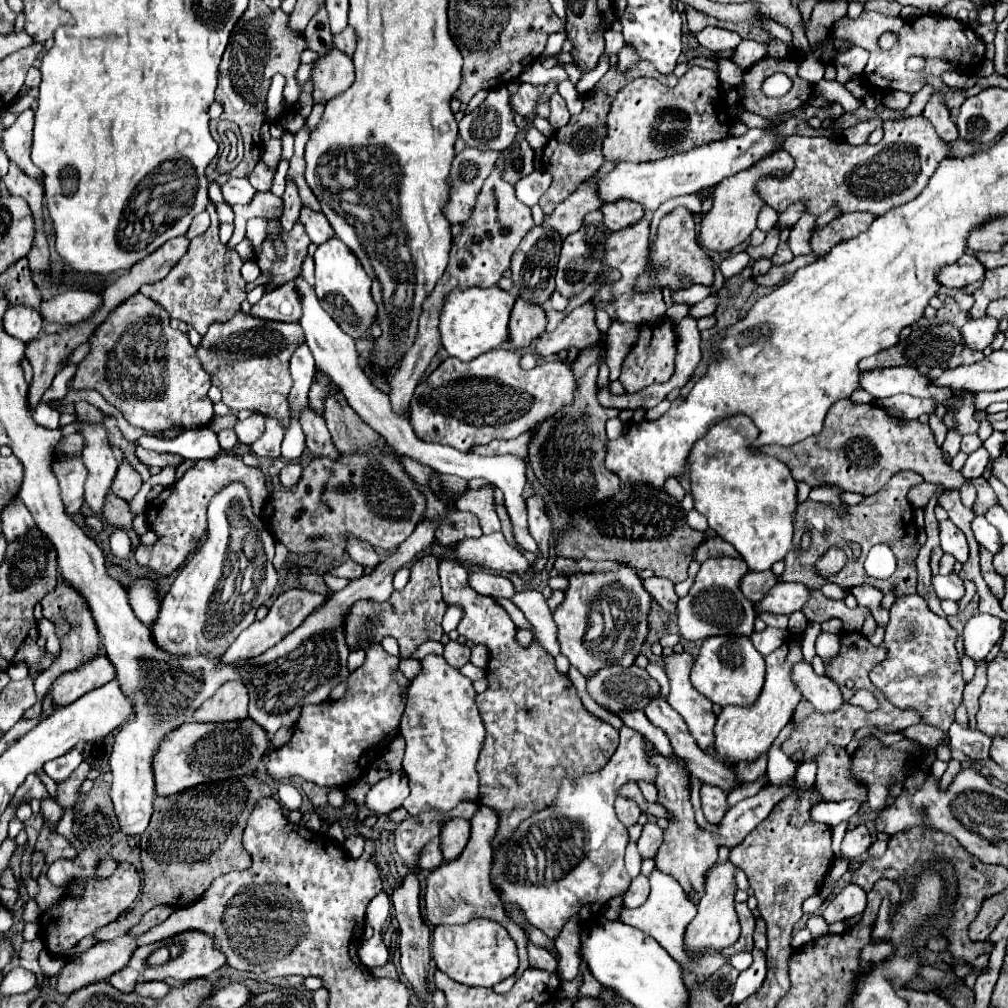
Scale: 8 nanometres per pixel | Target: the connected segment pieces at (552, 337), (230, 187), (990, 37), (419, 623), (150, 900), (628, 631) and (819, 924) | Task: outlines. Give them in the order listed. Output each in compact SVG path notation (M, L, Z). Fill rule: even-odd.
M586 302L574 308L552 332L544 332L536 342L536 354L552 356L562 350L584 350L600 342L600 332L594 326L594 306Z
M230 178L222 186L222 194L228 204L250 204L256 190L248 182L248 178Z
M993 21L990 24L981 25L976 30L975 33L983 40L985 44L993 43L997 29L997 23Z
M426 554L418 558L412 566L408 584L394 592L386 602L360 600L352 604L350 614L344 618L344 636L350 650L366 650L372 644L380 644L384 636L394 636L400 646L400 656L408 658L422 642L438 640L444 636L442 616L446 612L446 602L438 584L438 558Z
M250 774L200 784L168 798L154 798L154 814L140 838L140 854L144 864L142 894L134 902L132 910L100 928L96 936L100 940L112 940L126 934L148 910L158 904L186 908L202 896L214 878L232 870L250 868L252 860L242 848L242 832L254 804L266 796L272 796L270 786Z
M620 564L618 572L608 572L608 574L576 574L570 578L570 586L566 590L566 598L562 606L554 612L554 622L558 626L558 644L560 644L560 654L570 660L570 664L586 678L594 676L598 670L610 666L610 664L620 664L620 666L630 666L634 664L634 658L640 654L640 646L648 636L648 612L650 612L650 594L642 586L642 580L636 576L636 570L630 566ZM594 600L610 600L614 610L620 614L614 614L616 620L616 630L618 630L618 646L614 650L614 658L602 658L598 652L590 652L584 646L584 634L588 630L588 614L590 614L590 604Z
M812 915L806 922L806 928L811 932L813 939L828 934L828 924L822 916Z

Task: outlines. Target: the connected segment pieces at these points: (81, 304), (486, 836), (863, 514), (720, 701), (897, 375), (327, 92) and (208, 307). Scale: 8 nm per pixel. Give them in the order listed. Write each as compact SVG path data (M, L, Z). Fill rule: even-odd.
M66 290L40 304L40 316L46 322L76 324L92 316L102 304L102 296L86 290Z
M478 806L470 824L472 824L472 834L470 834L470 842L466 844L464 852L456 860L444 862L442 866L432 870L428 880L426 880L426 890L424 890L426 918L434 926L438 926L438 924L466 924L466 922L476 920L476 918L488 918L488 920L502 922L502 926L508 928L510 936L518 944L519 966L514 974L515 980L518 980L524 970L529 967L528 940L524 930L518 928L514 922L510 922L510 918L506 916L506 910L500 904L498 894L494 892L494 888L490 884L490 860L492 860L490 842L496 834L496 828L498 828L496 812L492 812L492 808Z
M910 470L898 472L888 480L888 484L880 492L876 492L872 496L866 496L856 506L846 504L844 516L840 516L834 510L834 506L830 506L830 504L820 504L820 502L812 502L812 500L806 500L806 502L798 504L796 514L794 514L794 550L790 550L784 558L784 562L786 562L786 570L782 574L784 582L802 582L810 588L820 588L820 584L826 584L826 578L816 572L816 562L830 548L840 548L844 552L852 552L850 542L858 542L862 546L862 556L858 558L858 562L854 562L852 556L850 556L850 560L844 564L844 568L840 572L828 576L828 582L834 582L844 590L850 590L850 588L860 584L874 584L882 592L888 592L888 590L894 588L896 596L914 594L916 592L916 564L914 564L914 560L918 556L920 544L918 544L918 528L914 524L914 506L908 502L906 496L908 496L910 488L914 488L922 482L924 482L922 476L918 476L916 472L910 472ZM804 532L810 532L812 544L810 544L808 550L798 552L798 546L802 544ZM878 542L888 544L892 548L896 560L898 560L896 572L886 580L870 578L864 570L866 554L868 554L870 546L874 546Z
M714 636L706 638L692 666L692 686L718 706L750 706L764 686L764 656L746 636Z
M912 366L898 368L876 368L860 372L860 388L866 390L872 398L888 398L894 394L910 394L918 398L936 398L946 400L954 392L950 388L934 388L926 376L922 376Z
M334 48L326 56L316 60L312 80L314 80L314 102L320 100L328 102L354 82L354 64L346 54L336 52Z
M208 202L206 212L210 214L210 220L212 220L210 228L202 236L196 236L194 240L190 240L188 252L178 260L178 264L170 270L170 274L164 280L160 280L156 284L144 284L140 288L140 292L144 296L148 296L154 302L158 302L160 306L164 306L164 310L170 314L170 318L178 318L178 320L186 322L200 336L206 334L210 324L230 320L240 310L240 304L246 300L246 282L240 276L240 268L242 268L244 260L236 252L226 250L226 246L218 240L220 222L218 222L212 202ZM186 276L192 278L190 286L184 286L180 282L180 278L186 278Z

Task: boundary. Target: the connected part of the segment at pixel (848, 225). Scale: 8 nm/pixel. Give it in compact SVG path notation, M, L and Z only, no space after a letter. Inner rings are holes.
M852 212L837 216L823 228L815 226L810 238L812 252L818 258L826 256L828 250L834 248L838 242L864 232L872 224L872 220L874 214L870 216L868 212Z

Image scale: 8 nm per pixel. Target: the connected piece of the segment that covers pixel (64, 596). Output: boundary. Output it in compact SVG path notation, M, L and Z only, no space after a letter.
M58 576L56 588L54 588L52 592L48 592L48 594L42 598L40 604L42 604L42 614L44 614L44 618L48 618L48 620L58 620L58 616L66 616L66 620L70 620L70 632L68 632L68 636L62 640L62 652L60 652L58 660L56 660L46 672L42 672L42 674L38 676L38 680L36 680L36 704L34 704L30 710L26 710L26 714L24 714L26 718L32 718L32 716L36 716L38 712L42 712L42 698L46 696L46 692L48 692L52 680L56 680L56 678L58 678L60 674L64 674L64 672L70 672L70 670L78 668L80 664L84 664L84 662L88 662L88 660L92 660L92 658L98 654L98 648L100 648L98 628L96 628L96 622L94 622L94 618L92 618L92 612L90 612L86 600L82 600L82 594L76 592L72 586L68 586L60 576Z

